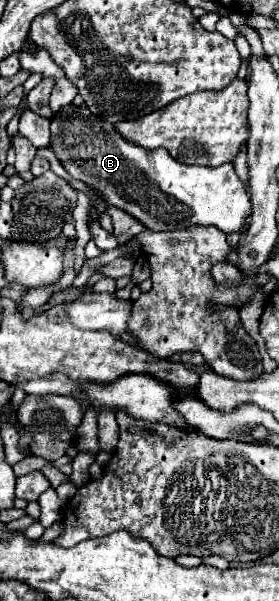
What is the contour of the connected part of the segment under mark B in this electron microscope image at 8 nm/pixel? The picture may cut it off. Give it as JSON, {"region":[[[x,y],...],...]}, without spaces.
{"region":[[[68,104],[58,114],[50,118],[50,148],[62,162],[64,170],[96,190],[110,206],[116,206],[130,216],[134,216],[138,222],[142,222],[148,230],[178,230],[188,228],[192,224],[200,226],[216,226],[222,232],[240,232],[244,220],[250,216],[250,198],[240,182],[240,178],[234,172],[232,164],[222,164],[218,168],[204,168],[204,166],[188,166],[170,156],[164,148],[156,148],[154,152],[130,144],[130,140],[122,138],[122,134],[116,132],[114,124],[96,118],[86,106],[74,106]]]}

